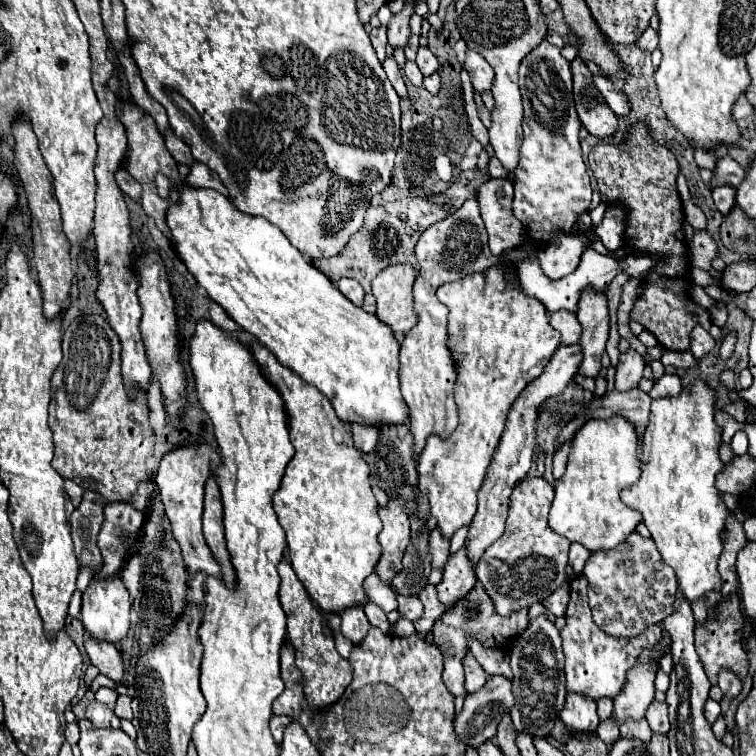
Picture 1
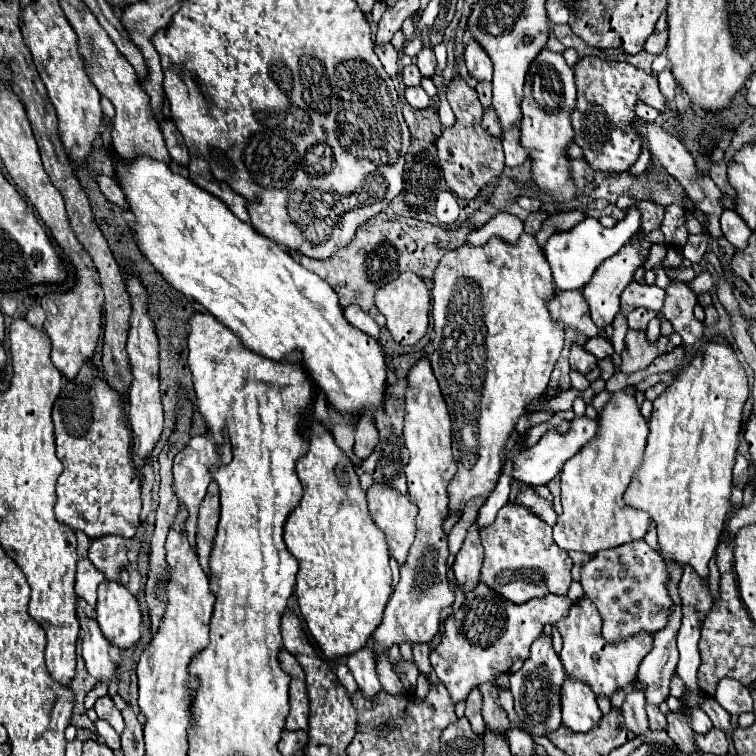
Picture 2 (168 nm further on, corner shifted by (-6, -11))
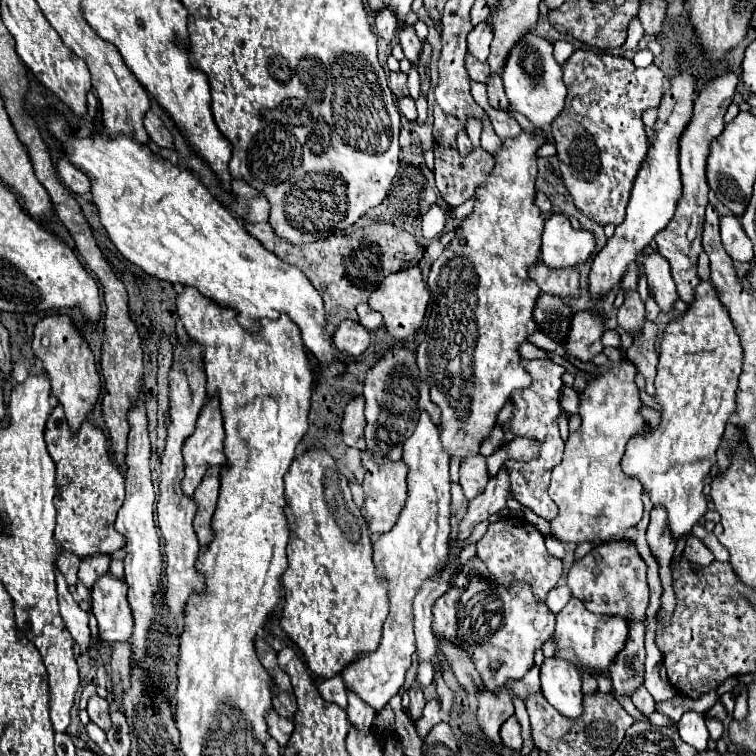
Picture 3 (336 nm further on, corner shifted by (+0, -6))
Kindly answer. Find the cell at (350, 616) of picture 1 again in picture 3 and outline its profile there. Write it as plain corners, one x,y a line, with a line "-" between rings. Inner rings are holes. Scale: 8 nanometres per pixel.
349,695
347,719
353,727
357,727
359,733
369,733
375,715
373,711
369,711
369,707
365,707
365,703
361,703
361,699
357,699
357,695

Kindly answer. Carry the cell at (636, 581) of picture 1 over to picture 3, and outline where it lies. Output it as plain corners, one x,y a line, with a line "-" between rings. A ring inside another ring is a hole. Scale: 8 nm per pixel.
625,541
597,545
583,559
575,561
567,573
567,587
591,613
645,621
645,609
649,603
647,565
639,551

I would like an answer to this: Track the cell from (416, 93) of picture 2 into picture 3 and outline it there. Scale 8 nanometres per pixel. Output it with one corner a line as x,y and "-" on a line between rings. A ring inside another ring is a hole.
403,97
397,101
397,107
399,111
409,119
409,121
415,121
417,119
417,111
415,111
415,101
411,97

